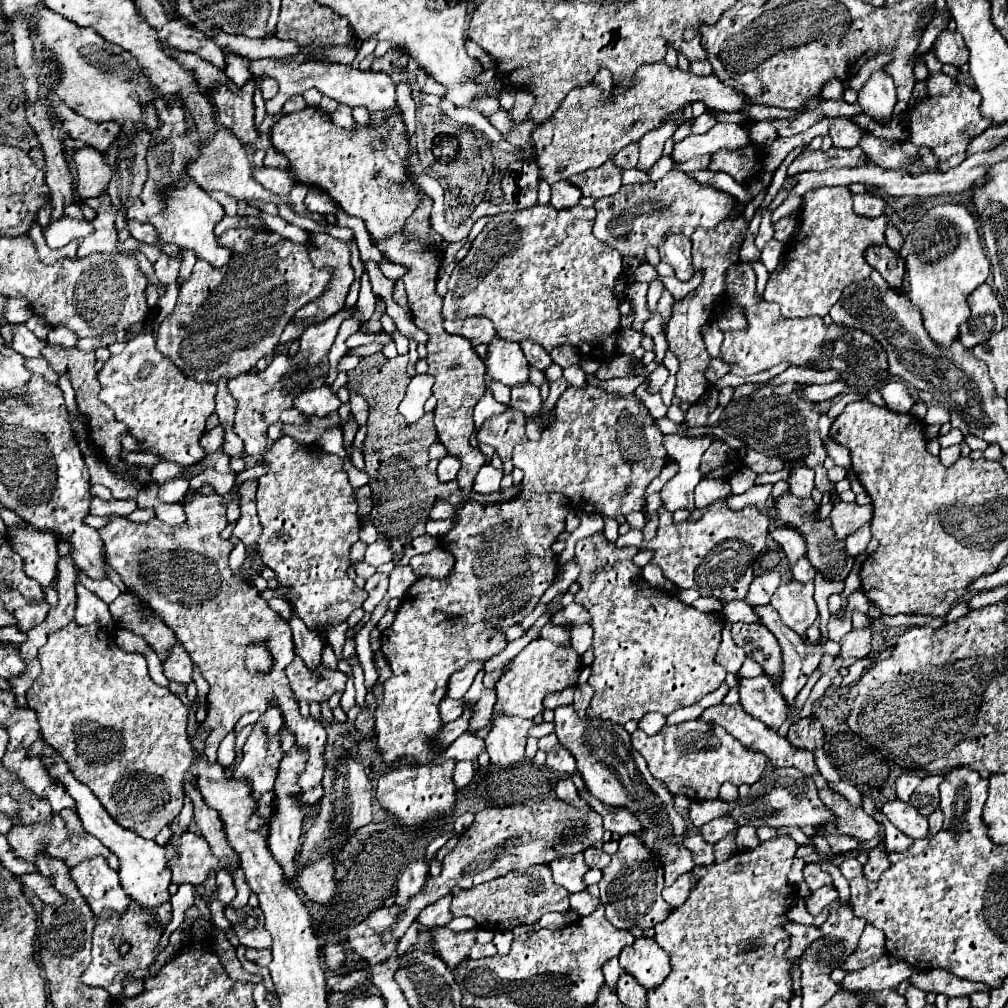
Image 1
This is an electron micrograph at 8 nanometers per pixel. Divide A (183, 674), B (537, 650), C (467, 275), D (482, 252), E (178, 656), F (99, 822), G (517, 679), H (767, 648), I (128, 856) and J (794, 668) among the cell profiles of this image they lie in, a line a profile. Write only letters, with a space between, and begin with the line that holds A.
A E
B G
C D
F I
H
J

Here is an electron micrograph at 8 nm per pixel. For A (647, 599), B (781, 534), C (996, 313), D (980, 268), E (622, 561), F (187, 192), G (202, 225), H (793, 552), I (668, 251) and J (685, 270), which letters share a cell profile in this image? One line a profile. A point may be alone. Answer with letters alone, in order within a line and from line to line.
A E
B H
C
D
F G
I J

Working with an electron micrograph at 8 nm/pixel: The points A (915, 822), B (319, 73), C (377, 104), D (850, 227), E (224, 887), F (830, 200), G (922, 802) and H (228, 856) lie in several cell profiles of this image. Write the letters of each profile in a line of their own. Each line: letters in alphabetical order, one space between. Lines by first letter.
A
B C
D F
E
G
H

